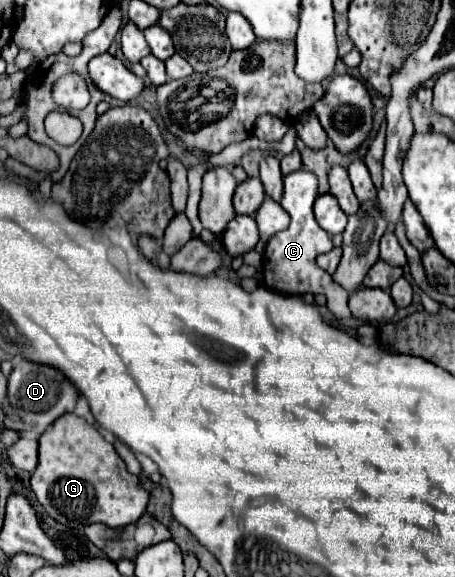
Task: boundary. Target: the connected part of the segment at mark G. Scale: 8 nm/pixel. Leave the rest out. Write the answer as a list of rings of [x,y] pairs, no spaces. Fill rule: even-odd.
[[[75,414],[59,416],[39,438],[39,466],[31,476],[31,488],[45,512],[63,526],[89,526],[101,522],[111,528],[121,528],[137,522],[149,502],[149,492],[141,486],[141,480],[137,476],[127,476],[125,462],[119,458],[113,444],[107,442],[93,424],[87,424],[85,418],[79,418]]]

